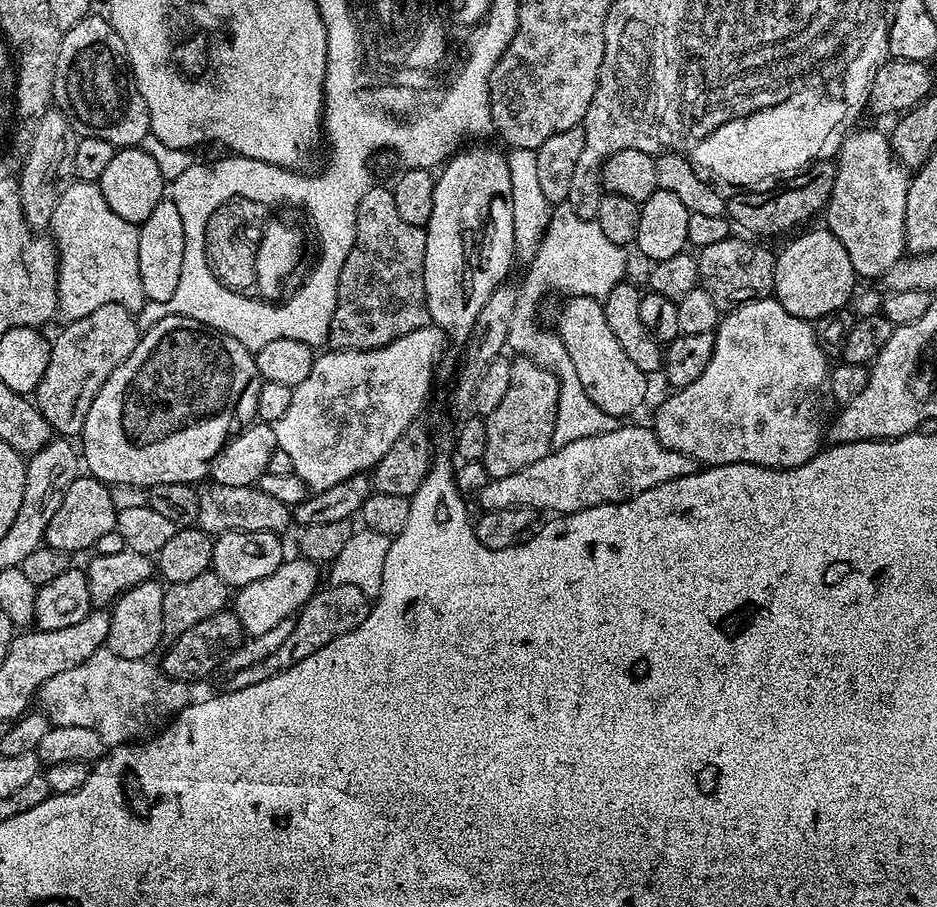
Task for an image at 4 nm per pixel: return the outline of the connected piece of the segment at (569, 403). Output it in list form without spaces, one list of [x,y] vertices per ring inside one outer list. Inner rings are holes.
[[[540,332],[528,340],[527,359],[534,360],[549,368],[558,382],[558,414],[554,418],[553,449],[566,446],[566,442],[578,442],[578,438],[590,438],[598,434],[606,434],[610,430],[618,430],[622,426],[621,417],[606,414],[606,410],[598,410],[594,402],[590,402],[590,394],[582,390],[582,382],[578,382],[578,370],[574,370],[574,362],[570,362],[570,354],[560,341],[559,335]]]

